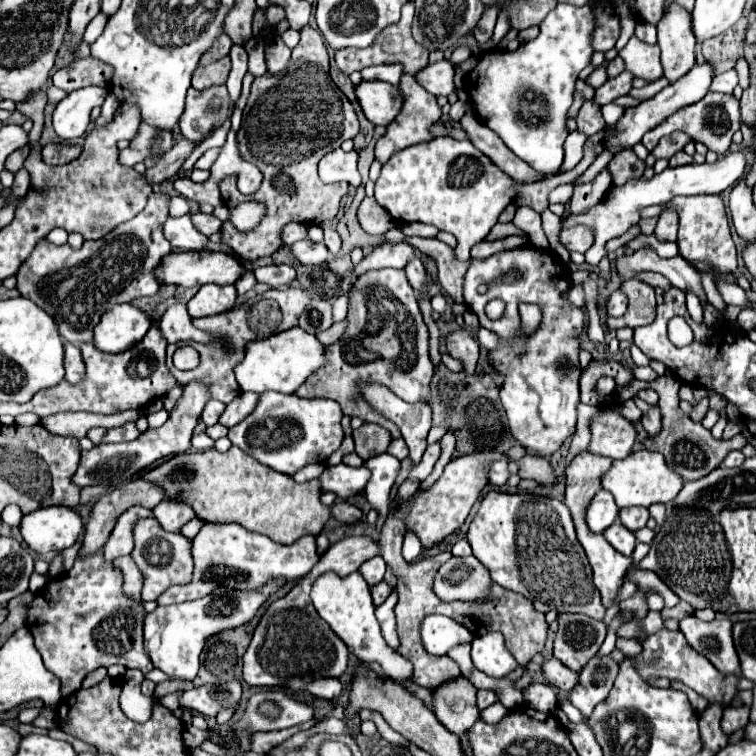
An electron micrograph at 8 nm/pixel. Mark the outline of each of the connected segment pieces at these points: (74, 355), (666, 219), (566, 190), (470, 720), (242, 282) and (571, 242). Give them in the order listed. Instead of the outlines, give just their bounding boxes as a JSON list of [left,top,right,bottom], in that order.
[[64,342,84,384],[656,208,678,242],[550,184,572,202],[432,676,476,736],[234,272,256,296],[560,226,594,252]]

